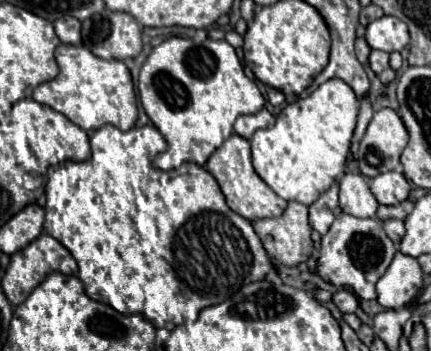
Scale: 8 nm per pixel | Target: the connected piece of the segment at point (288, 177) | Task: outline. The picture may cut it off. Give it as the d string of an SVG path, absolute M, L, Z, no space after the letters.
M329 79L309 97L285 105L271 129L259 129L251 137L257 175L287 201L315 203L345 171L357 113L359 99L341 79Z

